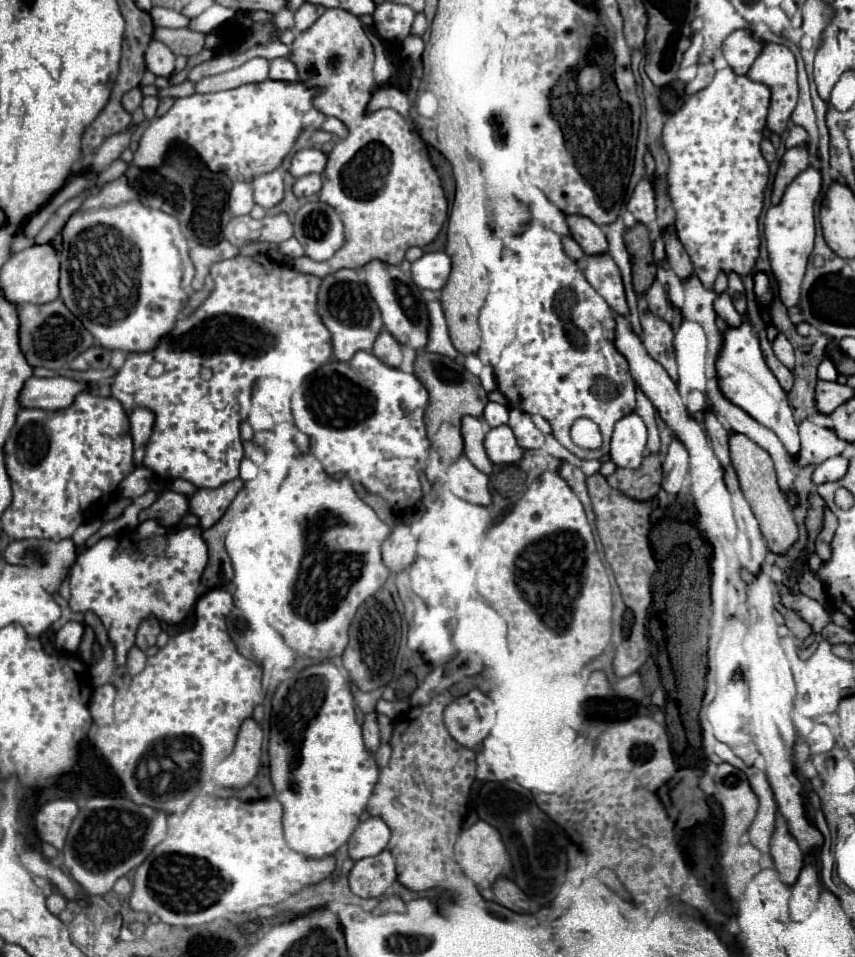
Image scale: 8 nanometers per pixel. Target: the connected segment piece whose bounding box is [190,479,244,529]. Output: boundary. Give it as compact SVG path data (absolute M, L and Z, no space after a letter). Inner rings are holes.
M232 479L218 489L200 489L190 497L190 511L200 517L202 529L210 529L220 521L242 485L242 479Z

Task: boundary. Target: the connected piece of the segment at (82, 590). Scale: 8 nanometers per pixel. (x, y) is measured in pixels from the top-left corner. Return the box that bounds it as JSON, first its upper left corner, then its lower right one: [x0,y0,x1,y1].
[70,519,208,687]

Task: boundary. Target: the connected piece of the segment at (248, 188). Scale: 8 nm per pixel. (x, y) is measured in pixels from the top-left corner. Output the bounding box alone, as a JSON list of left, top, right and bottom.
[230,183,254,215]

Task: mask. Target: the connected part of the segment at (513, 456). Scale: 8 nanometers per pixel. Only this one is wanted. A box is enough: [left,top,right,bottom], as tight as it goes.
[484,425,524,463]

